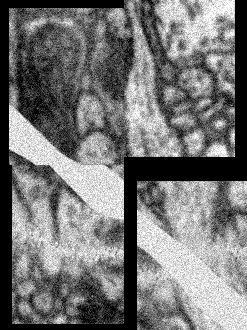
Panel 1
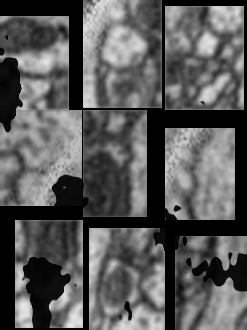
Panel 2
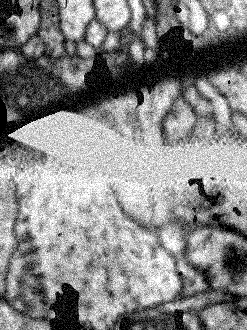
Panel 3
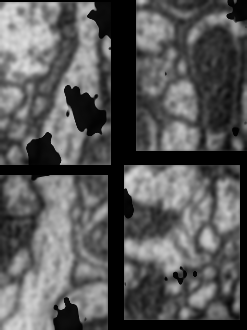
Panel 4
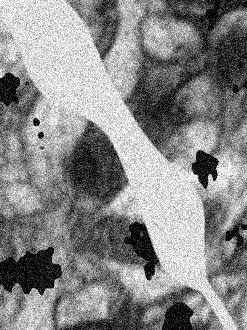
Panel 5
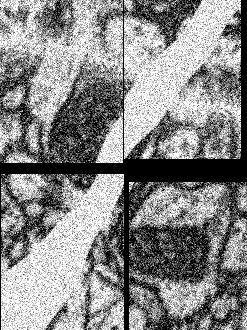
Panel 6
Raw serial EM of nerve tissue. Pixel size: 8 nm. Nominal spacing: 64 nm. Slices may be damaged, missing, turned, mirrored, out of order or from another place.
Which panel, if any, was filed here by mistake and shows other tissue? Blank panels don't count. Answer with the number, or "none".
3

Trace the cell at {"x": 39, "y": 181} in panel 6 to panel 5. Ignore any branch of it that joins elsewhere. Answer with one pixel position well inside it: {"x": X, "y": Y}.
{"x": 24, "y": 199}

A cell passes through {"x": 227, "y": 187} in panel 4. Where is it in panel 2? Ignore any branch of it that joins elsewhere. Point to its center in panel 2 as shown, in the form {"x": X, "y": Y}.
{"x": 223, "y": 13}

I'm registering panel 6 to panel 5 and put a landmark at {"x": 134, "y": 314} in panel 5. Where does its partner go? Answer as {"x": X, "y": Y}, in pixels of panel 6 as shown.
{"x": 173, "y": 326}

